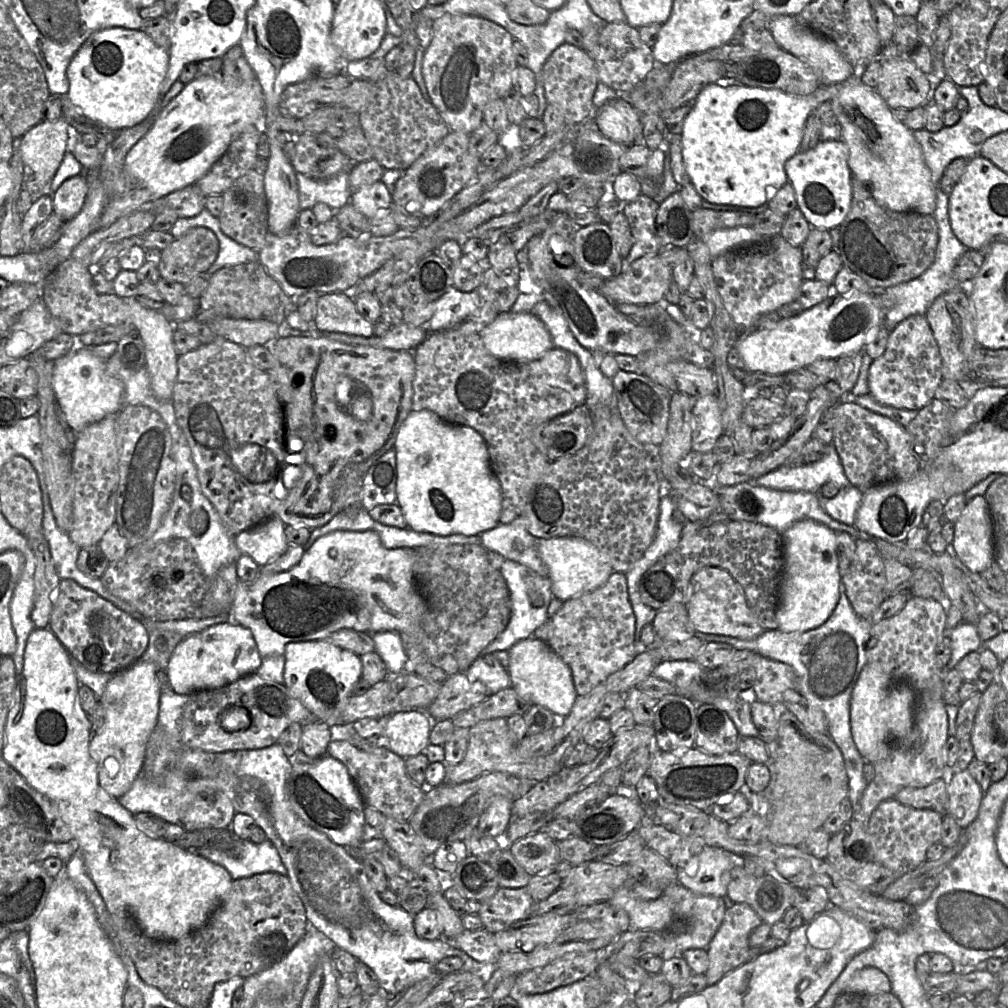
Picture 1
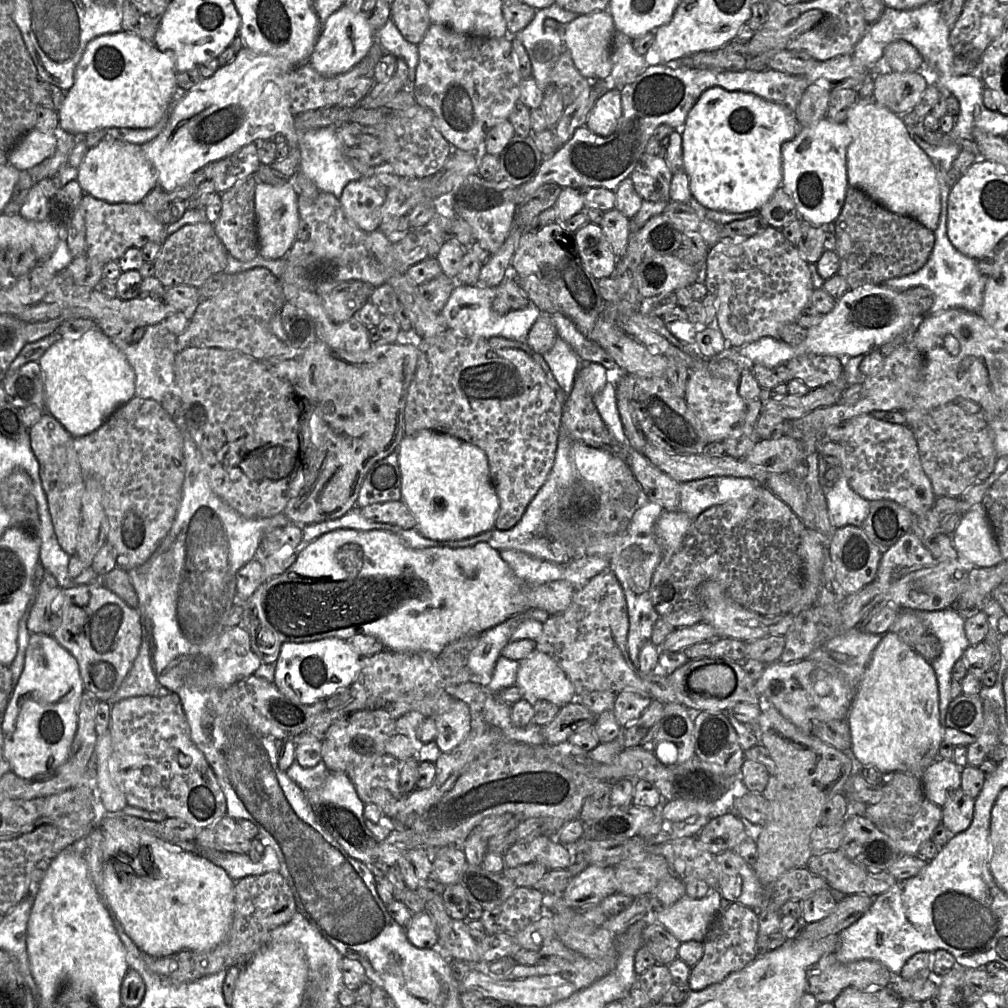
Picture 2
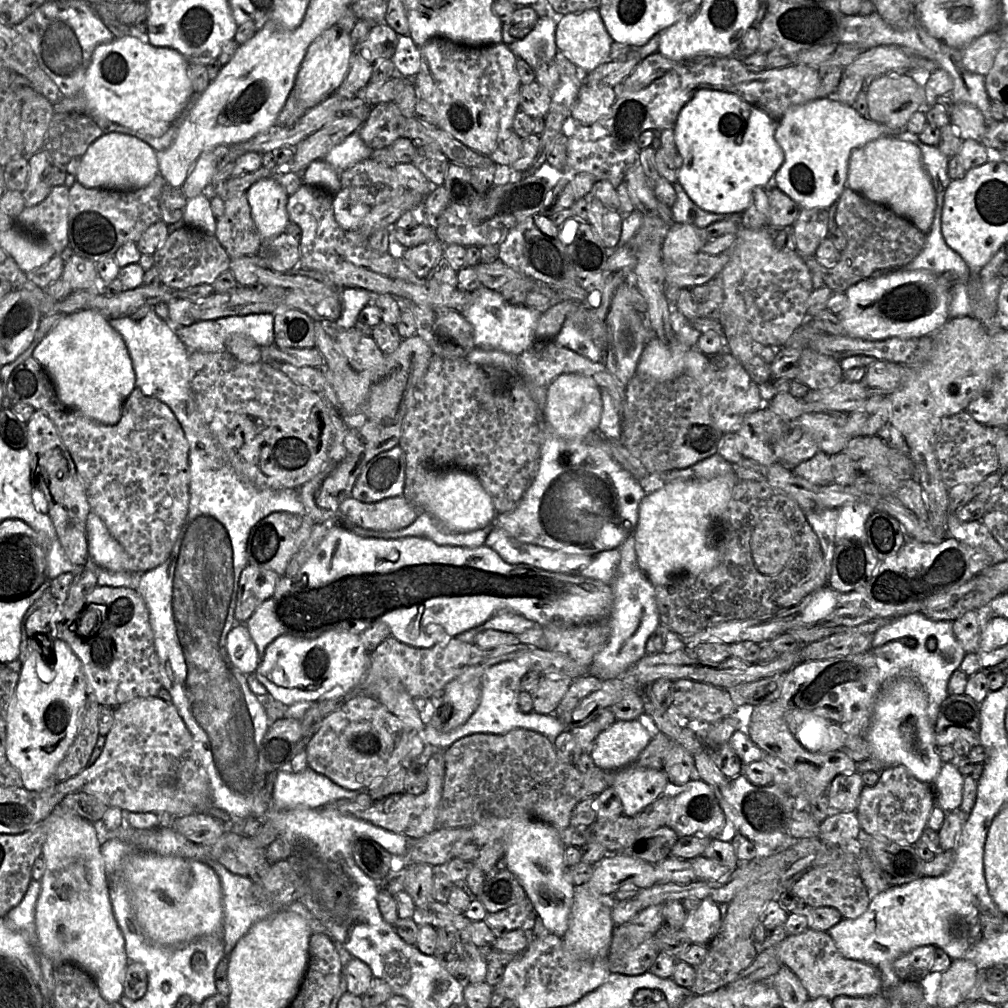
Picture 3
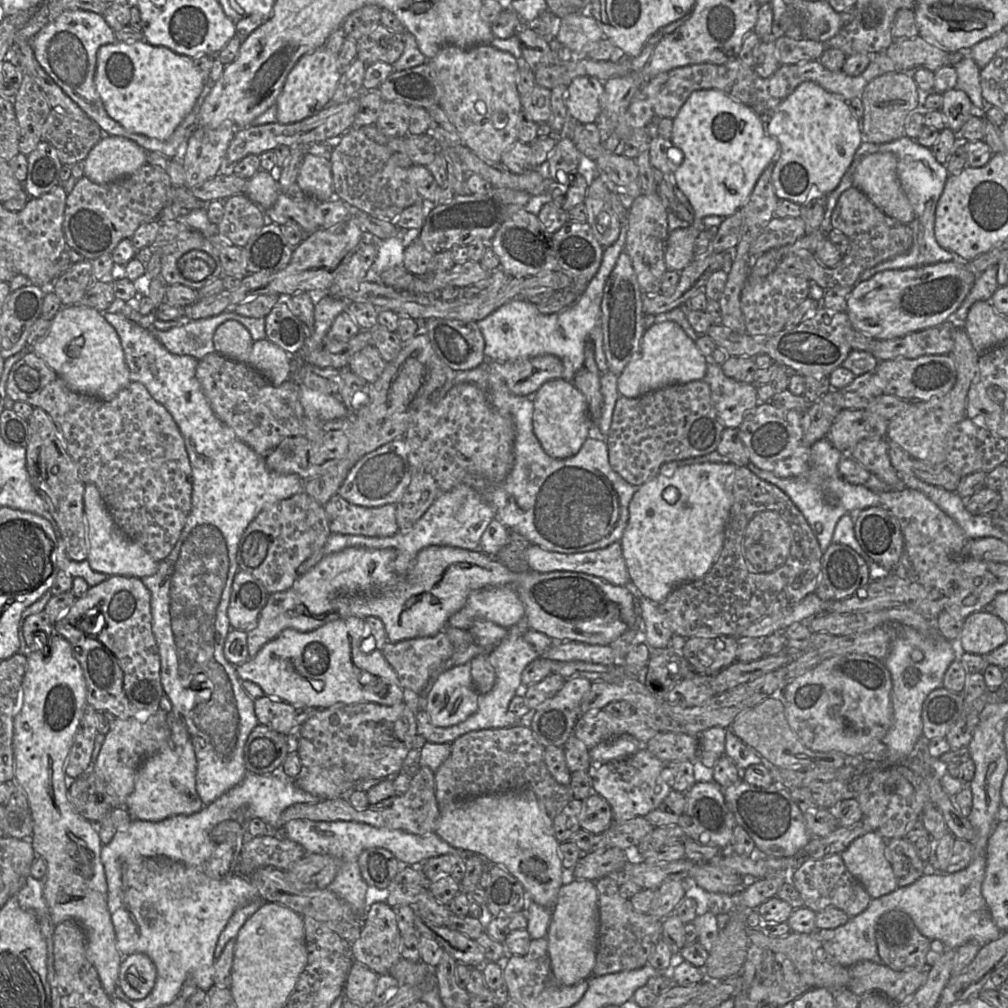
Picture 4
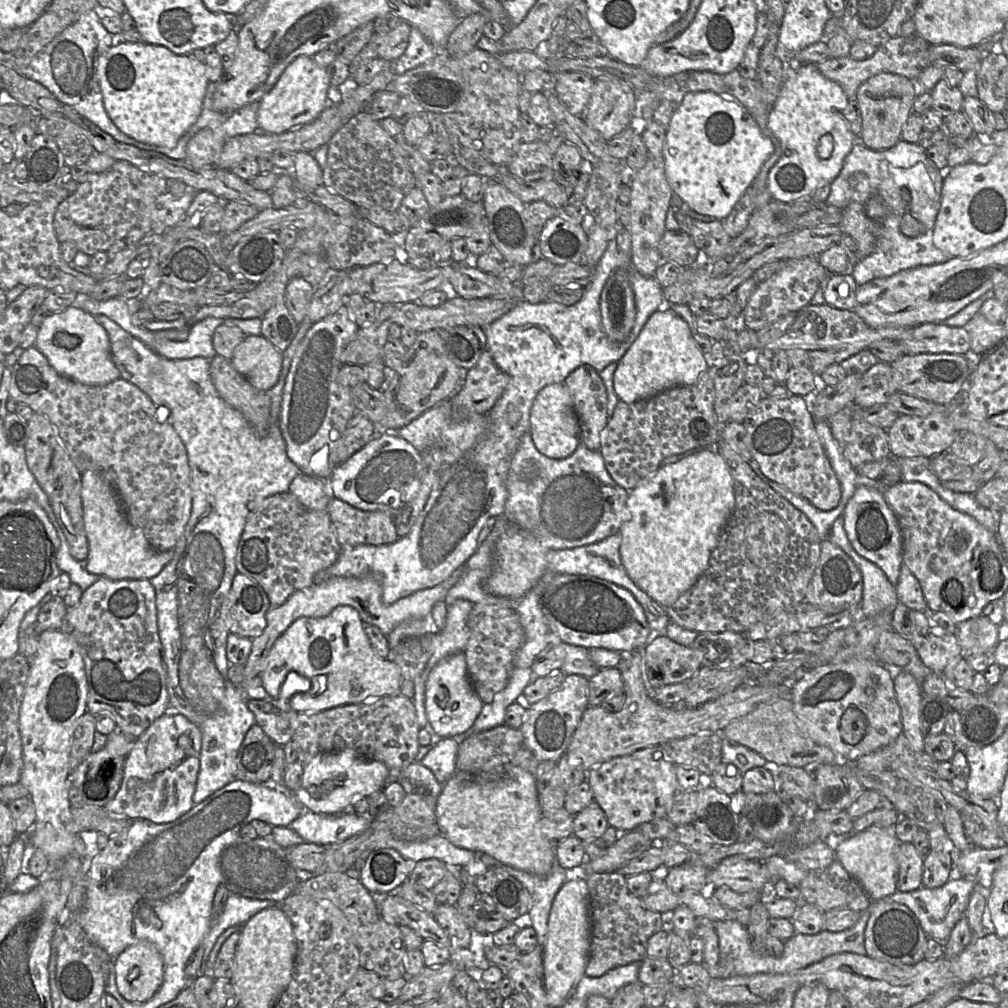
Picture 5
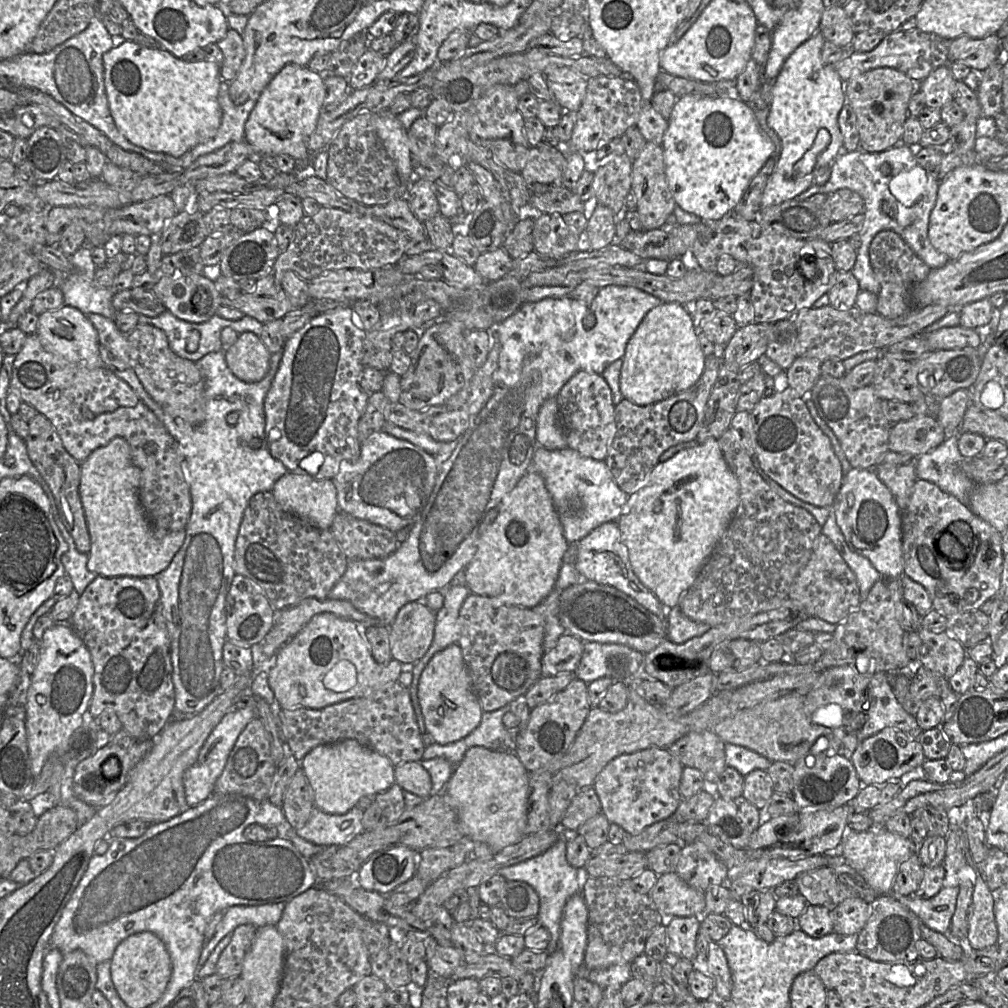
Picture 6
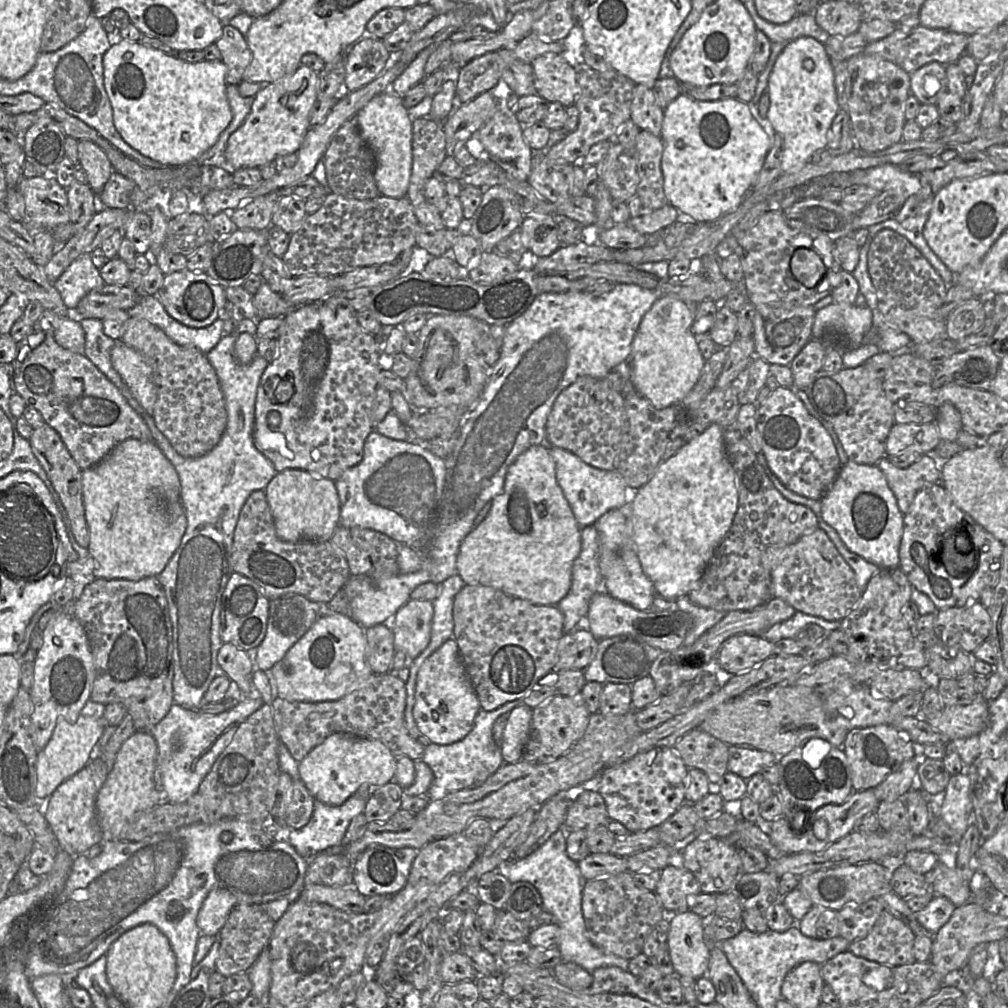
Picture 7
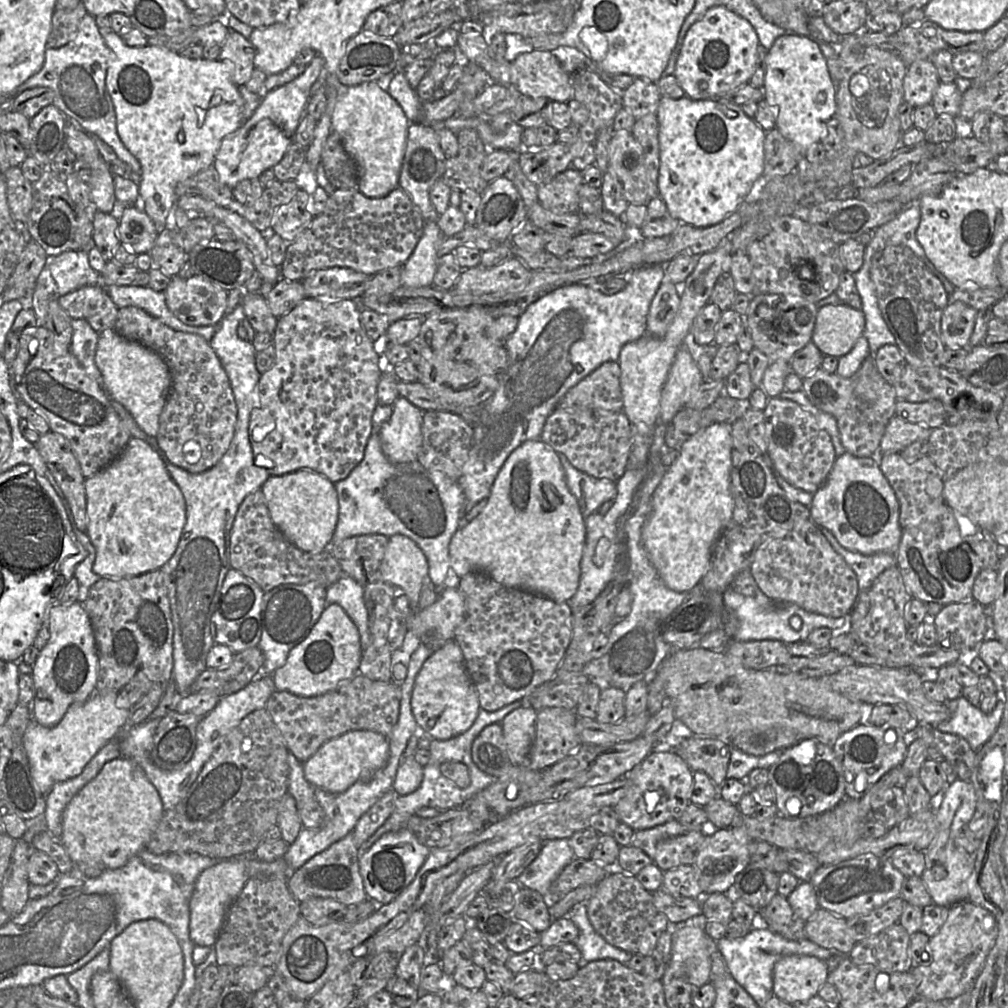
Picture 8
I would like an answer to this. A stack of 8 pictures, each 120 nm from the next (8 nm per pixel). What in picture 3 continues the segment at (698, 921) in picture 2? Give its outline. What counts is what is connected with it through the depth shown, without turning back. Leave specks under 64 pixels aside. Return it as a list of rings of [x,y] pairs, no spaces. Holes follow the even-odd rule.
[[[711,897],[701,900],[698,908],[687,913],[682,930],[691,944],[707,945],[719,931],[721,915],[719,905]]]

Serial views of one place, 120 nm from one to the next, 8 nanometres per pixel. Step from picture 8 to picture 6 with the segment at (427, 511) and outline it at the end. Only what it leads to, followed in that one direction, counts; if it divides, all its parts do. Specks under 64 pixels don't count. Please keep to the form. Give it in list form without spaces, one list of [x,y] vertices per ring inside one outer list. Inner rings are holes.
[[[380,430],[372,433],[362,443],[357,461],[341,462],[338,474],[332,480],[337,489],[339,510],[397,532],[404,527],[413,526],[419,519],[436,484],[438,472],[436,457],[407,440]]]

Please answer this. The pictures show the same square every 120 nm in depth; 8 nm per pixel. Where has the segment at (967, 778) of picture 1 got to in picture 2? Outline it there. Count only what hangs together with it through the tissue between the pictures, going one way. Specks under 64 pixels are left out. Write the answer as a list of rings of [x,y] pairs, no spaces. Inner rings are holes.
[[[961,787],[953,790],[942,807],[942,824],[954,835],[966,830],[974,815],[975,799]]]

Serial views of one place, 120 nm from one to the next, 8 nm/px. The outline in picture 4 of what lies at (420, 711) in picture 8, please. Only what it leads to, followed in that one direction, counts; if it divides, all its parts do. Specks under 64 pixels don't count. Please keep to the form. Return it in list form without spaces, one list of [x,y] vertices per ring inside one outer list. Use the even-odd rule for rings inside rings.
[[[469,663],[444,670],[427,695],[427,712],[438,727],[459,724],[474,714],[480,694],[472,677]]]

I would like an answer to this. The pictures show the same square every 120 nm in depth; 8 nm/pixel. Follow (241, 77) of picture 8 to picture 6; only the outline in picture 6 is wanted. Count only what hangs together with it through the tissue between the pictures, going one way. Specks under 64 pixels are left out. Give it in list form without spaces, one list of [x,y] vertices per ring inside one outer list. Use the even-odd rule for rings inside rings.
[[[229,29],[226,36],[216,43],[223,52],[223,61],[220,66],[221,79],[226,82],[233,81],[245,59],[243,37],[234,29]]]

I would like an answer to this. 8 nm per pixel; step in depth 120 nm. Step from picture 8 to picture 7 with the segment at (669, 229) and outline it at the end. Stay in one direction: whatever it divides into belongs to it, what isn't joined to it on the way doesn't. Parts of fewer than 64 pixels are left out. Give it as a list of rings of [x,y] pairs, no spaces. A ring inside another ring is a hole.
[[[666,204],[659,209],[642,207],[638,215],[630,217],[628,224],[646,236],[672,225],[679,217],[675,207]]]

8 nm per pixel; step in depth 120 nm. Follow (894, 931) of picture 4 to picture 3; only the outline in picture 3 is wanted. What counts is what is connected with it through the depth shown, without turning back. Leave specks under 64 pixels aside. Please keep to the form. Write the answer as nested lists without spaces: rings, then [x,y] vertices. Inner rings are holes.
[[[919,946],[898,957],[893,968],[900,980],[920,981],[930,973],[930,966],[937,947]]]

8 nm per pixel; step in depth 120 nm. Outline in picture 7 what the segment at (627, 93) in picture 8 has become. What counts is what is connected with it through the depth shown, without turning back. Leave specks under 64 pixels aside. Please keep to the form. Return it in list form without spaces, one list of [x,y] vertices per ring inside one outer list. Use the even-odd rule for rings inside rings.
[[[642,84],[635,85],[631,104],[631,119],[640,130],[661,136],[663,109],[656,101],[653,89]]]

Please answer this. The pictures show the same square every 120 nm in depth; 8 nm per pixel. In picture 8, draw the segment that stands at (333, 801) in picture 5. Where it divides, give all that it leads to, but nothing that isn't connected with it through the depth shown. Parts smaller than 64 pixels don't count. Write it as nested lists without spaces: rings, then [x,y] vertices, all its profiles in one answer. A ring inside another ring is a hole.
[[[352,730],[325,742],[304,764],[304,775],[314,788],[331,793],[346,791],[357,781],[367,781],[389,759],[389,742],[384,735],[370,730]]]

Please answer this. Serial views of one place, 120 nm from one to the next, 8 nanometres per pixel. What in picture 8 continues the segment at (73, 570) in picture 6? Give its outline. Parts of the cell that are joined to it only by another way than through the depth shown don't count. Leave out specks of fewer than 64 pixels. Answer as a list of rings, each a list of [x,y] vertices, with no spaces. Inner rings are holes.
[[[72,524],[73,532],[77,540],[87,551],[87,556],[82,560],[74,571],[74,577],[78,581],[78,599],[79,604],[84,603],[88,597],[89,590],[101,576],[93,572],[93,564],[96,558],[96,550],[86,532],[77,528],[76,524]]]

